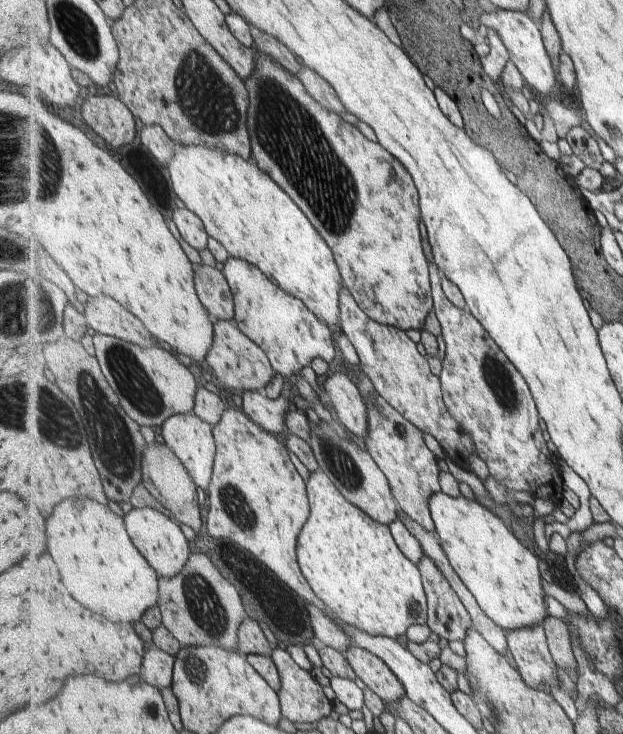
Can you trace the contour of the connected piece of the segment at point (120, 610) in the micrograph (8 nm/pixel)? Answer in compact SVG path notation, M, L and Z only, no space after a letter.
M85 498L61 502L55 508L55 514L47 522L47 534L49 534L49 552L55 558L59 572L63 574L63 582L67 582L67 588L71 590L71 594L75 594L75 598L79 598L79 602L83 602L83 606L87 606L89 610L95 610L97 614L103 614L105 618L113 622L135 624L142 620L143 615L150 608L157 606L160 577L158 571L151 566L150 562L147 562L135 546L124 517L117 516L109 506L103 506L89 498L87 498L87 504L85 504Z

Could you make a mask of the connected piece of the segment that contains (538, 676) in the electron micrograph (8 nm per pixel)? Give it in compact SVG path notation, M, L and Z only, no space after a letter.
M542 625L523 627L506 633L508 648L516 668L530 687L542 691L543 686L557 685L557 664L549 652L547 634Z

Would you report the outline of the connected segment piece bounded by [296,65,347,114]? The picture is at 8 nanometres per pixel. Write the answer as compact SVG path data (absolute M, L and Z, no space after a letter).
M305 65L300 66L299 73L296 74L310 90L310 93L329 110L343 114L347 112L343 101L339 98L336 90L325 80L320 74L317 74L313 69Z

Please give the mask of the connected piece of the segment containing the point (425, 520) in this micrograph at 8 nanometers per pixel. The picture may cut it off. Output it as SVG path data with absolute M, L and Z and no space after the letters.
M377 393L367 395L365 401L368 408L369 430L362 442L364 447L390 480L391 490L399 504L399 509L405 511L427 530L436 530L430 511L430 496L442 490L441 470L437 466L437 456L429 450L427 442L423 440L423 431L418 429L385 397Z

